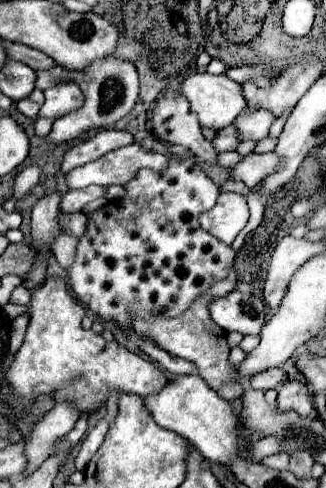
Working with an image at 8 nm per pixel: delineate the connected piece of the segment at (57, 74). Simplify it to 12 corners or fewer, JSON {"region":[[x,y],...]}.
{"region":[[95,59],[85,71],[37,71],[43,91],[73,81],[85,95],[59,117],[51,143],[111,127],[139,95],[135,65]]}

